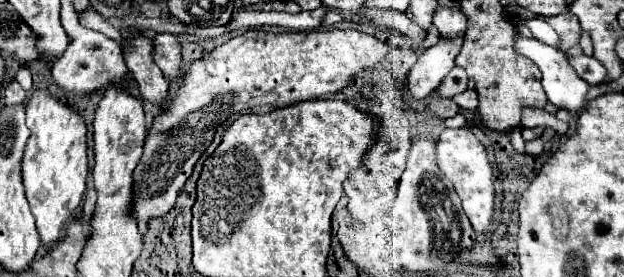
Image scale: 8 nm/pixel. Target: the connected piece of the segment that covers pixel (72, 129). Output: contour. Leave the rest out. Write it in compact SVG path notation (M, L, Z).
M35 89L31 97L27 99L25 107L27 107L27 127L31 129L31 137L25 149L25 157L23 157L23 185L25 185L29 205L31 205L31 213L35 215L35 221L37 221L37 231L41 235L41 241L53 243L59 237L61 227L73 217L75 209L81 205L81 199L83 199L85 181L89 173L87 169L87 125L77 109L63 105L57 97L53 97L45 89Z

